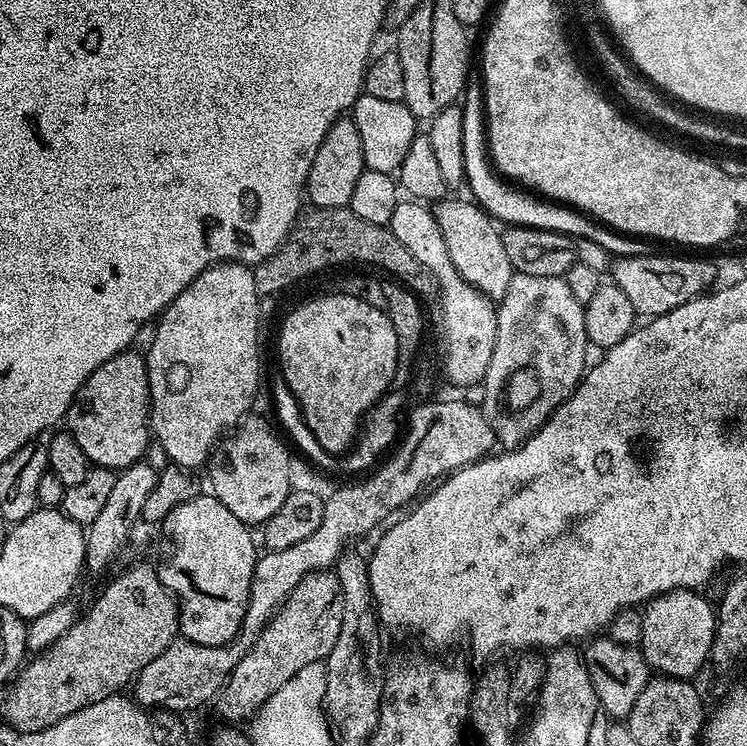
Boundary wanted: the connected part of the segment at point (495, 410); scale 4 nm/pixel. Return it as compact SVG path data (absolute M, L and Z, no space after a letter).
M521 272L512 275L510 286L506 286L506 294L499 301L496 310L494 354L490 354L490 366L486 366L482 381L484 419L505 449L511 450L523 444L551 418L557 408L568 403L572 392L584 378L589 363L588 352L590 353L590 345L586 334L584 305L575 298L565 277L538 278L534 274Z

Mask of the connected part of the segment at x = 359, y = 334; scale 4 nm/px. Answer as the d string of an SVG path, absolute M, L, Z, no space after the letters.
M337 294L316 296L298 305L280 328L279 375L296 396L310 434L318 438L318 446L333 458L343 457L355 443L365 417L393 387L392 379L399 368L398 334L394 334L394 326L390 326L387 311L375 309L361 298Z

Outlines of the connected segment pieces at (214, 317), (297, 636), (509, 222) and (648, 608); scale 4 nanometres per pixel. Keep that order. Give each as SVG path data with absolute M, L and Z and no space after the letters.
M225 262L202 270L202 274L198 274L198 278L194 278L190 286L186 286L186 290L182 290L182 294L178 294L178 298L174 298L174 302L168 305L155 321L156 333L152 336L152 345L149 346L148 352L146 351L150 432L155 443L156 440L160 443L161 450L172 459L169 461L175 467L185 470L203 469L225 434L231 433L232 429L253 411L252 403L255 402L256 391L260 388L260 304L262 304L262 297L254 286L252 268L246 264Z
M335 571L306 573L270 623L260 631L252 644L252 651L240 659L228 676L218 696L220 712L228 719L225 721L251 721L260 707L278 690L282 690L282 686L286 686L298 670L327 661L330 650L334 650L334 642L338 642L338 630L342 630L342 602Z
M472 82L467 85L462 97L464 110L464 125L462 126L462 158L466 162L464 171L464 184L469 188L471 199L479 204L493 220L504 226L513 228L537 228L538 230L554 230L563 236L582 239L592 239L599 246L605 248L613 257L617 256L643 256L646 248L645 241L621 234L607 226L601 226L595 219L589 218L585 213L567 207L559 202L541 198L501 176L496 171L488 151L486 139L486 113L484 110L484 97L479 83Z
M679 588L670 590L661 596L655 596L653 600L649 600L647 604L643 605L642 638L638 647L653 673L687 680L695 677L695 672L704 663L706 665L709 663L712 655L712 643L716 637L716 608L713 601L711 604L706 597L700 595L704 594L691 588Z

